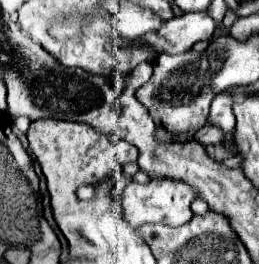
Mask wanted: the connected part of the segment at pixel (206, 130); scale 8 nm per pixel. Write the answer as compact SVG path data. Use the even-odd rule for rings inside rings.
M208 122L206 126L202 126L202 128L194 134L194 138L196 138L202 146L210 146L210 144L222 142L222 140L224 140L224 134L222 134L216 126L212 126L212 124Z

